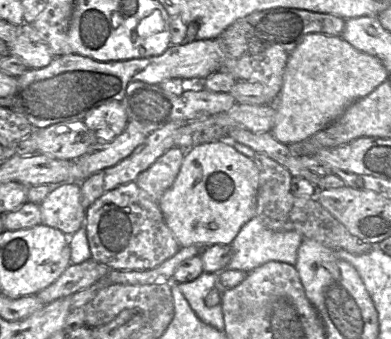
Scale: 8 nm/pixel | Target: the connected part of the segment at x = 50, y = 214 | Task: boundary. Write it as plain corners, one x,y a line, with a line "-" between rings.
65,182
54,186
48,196
39,204
41,212
41,223
43,225
58,229
68,237
83,227
86,209
82,203
80,183

